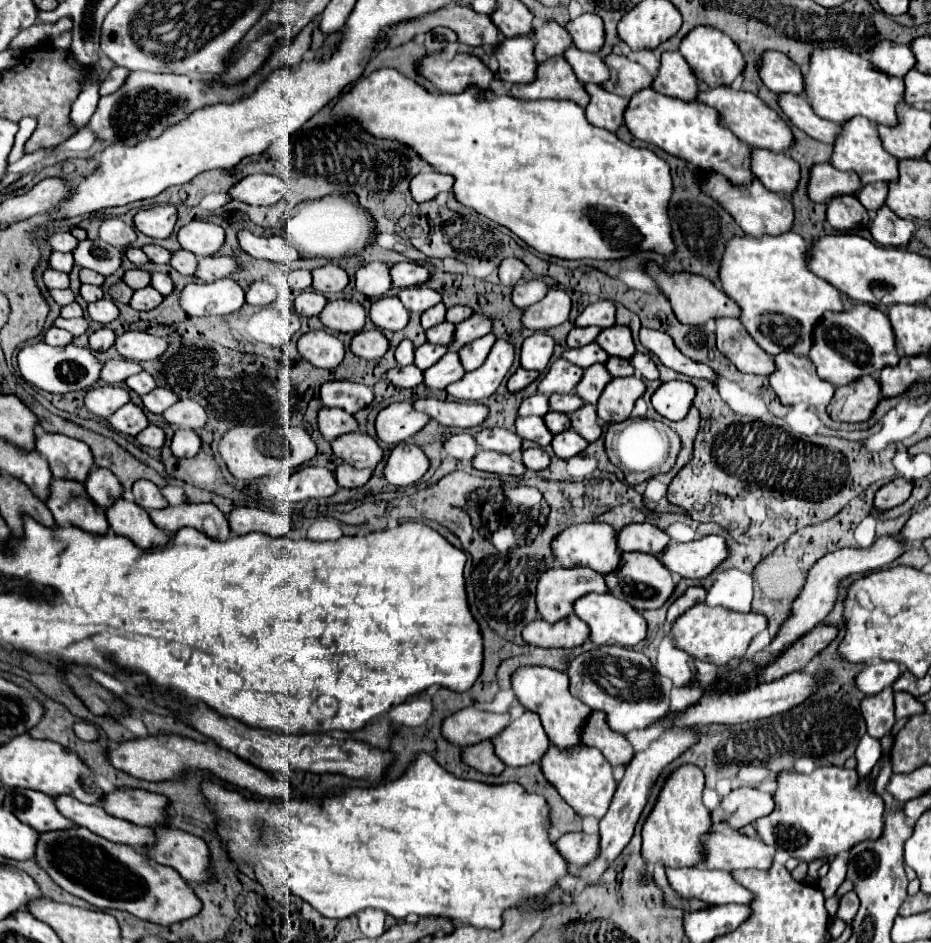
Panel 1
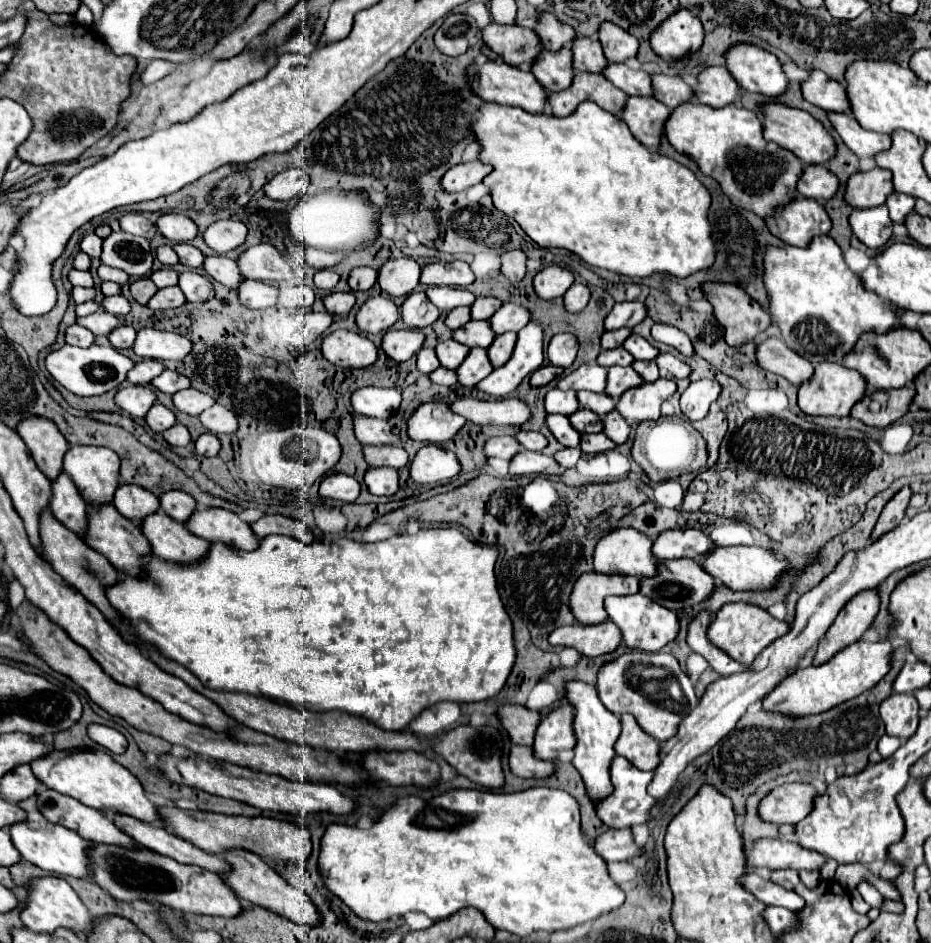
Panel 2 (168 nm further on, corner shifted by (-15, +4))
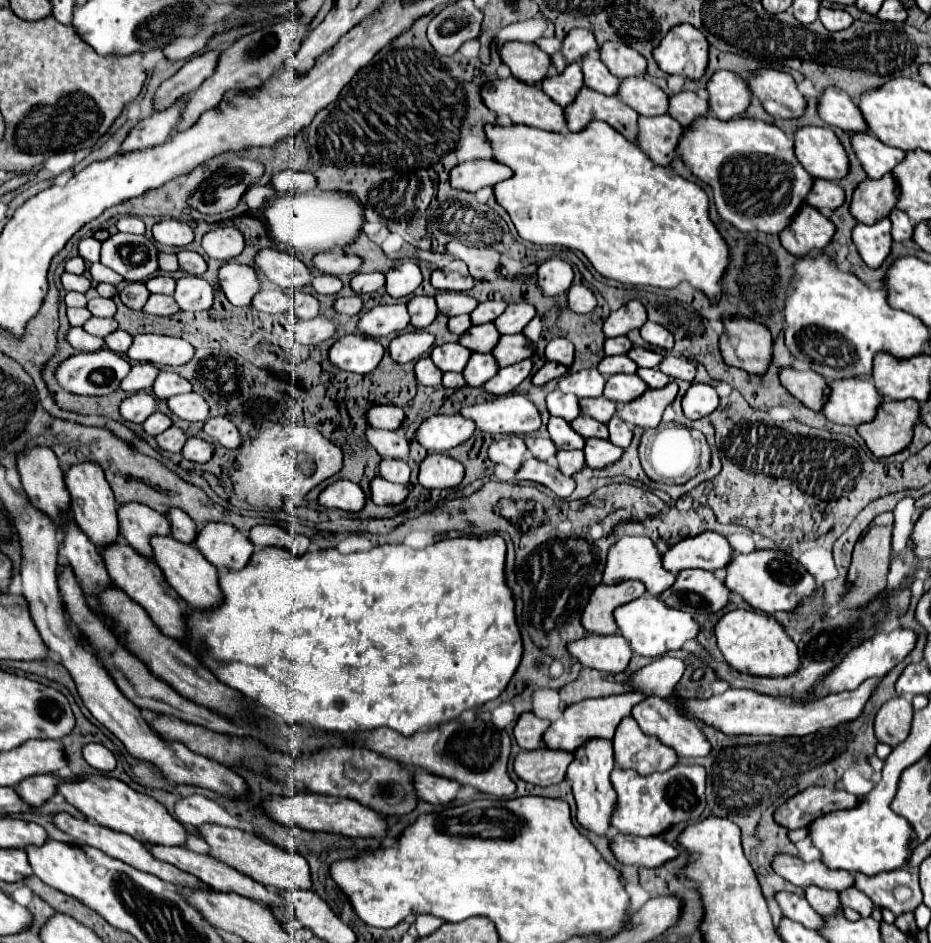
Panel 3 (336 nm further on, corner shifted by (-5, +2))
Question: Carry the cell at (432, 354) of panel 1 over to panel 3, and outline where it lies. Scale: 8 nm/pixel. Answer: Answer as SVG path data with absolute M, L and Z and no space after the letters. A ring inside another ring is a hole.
M443 344L431 350L431 360L441 372L461 372L469 360L471 352L461 344Z

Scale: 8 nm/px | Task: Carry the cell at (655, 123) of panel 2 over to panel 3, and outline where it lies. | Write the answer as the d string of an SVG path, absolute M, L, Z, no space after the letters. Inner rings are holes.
M669 114L661 116L639 116L637 120L637 146L649 154L659 166L669 166L677 156L675 146L683 132L683 126Z

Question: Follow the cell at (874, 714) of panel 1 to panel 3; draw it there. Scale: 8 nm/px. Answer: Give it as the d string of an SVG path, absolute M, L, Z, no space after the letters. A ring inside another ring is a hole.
M907 698L887 700L875 716L875 736L879 742L889 746L899 746L905 742L913 718L913 706Z

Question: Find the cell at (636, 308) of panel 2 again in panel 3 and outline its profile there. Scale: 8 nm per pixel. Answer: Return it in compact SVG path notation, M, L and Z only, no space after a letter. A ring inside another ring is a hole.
M629 300L617 312L611 312L603 324L603 332L607 338L623 336L633 328L641 328L647 322L645 306L639 300Z

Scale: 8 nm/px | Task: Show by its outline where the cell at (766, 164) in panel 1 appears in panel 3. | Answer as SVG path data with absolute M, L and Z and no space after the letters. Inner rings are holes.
M817 178L807 194L807 204L817 210L829 208L829 212L831 212L831 210L839 208L843 204L843 200L845 200L843 188L837 182L823 180L823 178Z

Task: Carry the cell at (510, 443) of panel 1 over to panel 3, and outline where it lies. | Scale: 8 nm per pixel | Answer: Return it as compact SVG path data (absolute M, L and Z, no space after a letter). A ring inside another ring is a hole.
M525 436L525 446L527 450L537 458L537 460L547 460L549 456L555 454L555 446L549 438L537 438L537 436Z

